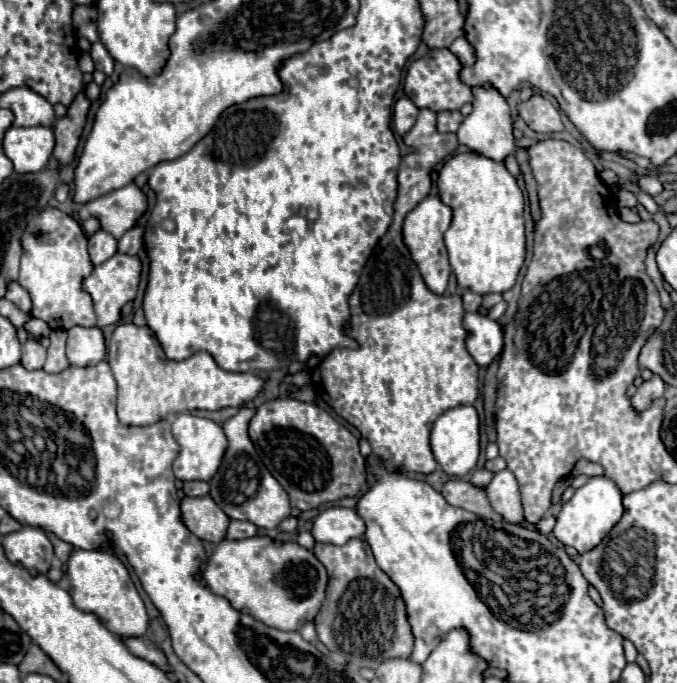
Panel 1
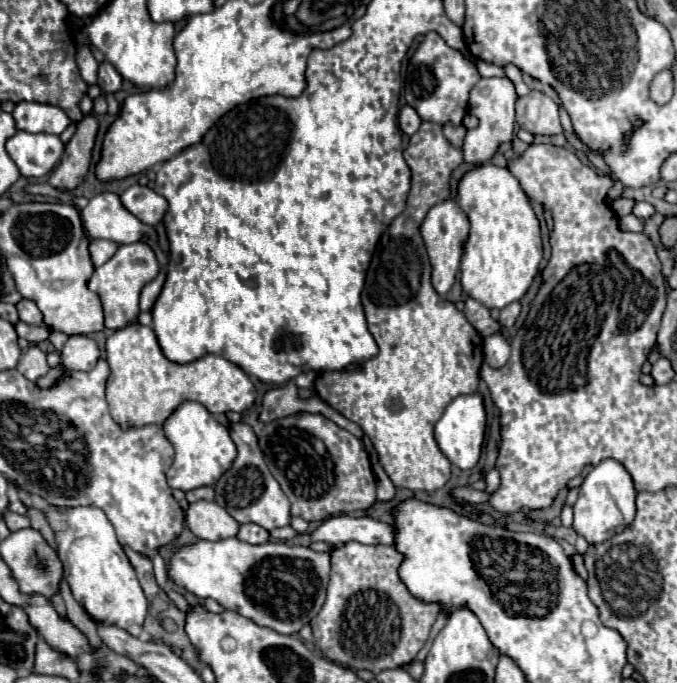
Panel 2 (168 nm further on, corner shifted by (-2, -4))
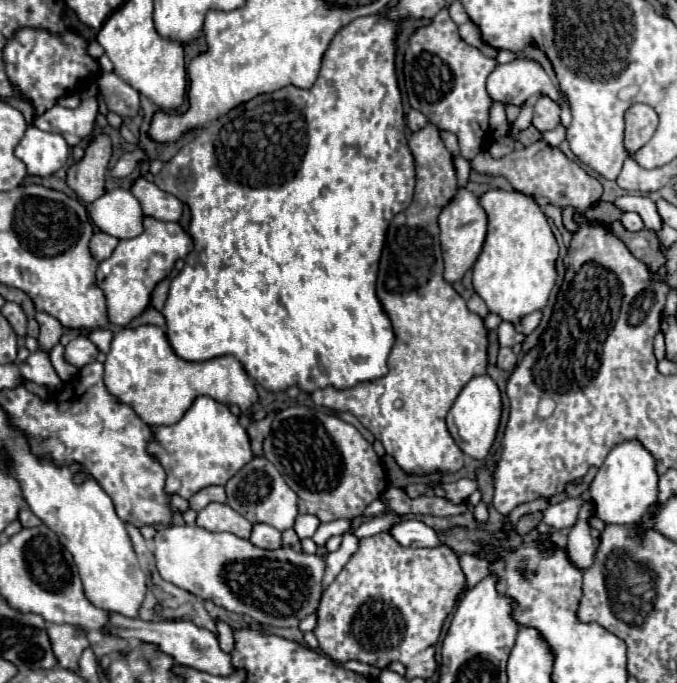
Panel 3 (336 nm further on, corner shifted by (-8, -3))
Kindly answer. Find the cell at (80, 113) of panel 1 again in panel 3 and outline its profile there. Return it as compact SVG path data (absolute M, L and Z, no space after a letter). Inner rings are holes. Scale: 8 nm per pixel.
M103 133L87 147L85 157L67 171L67 185L89 205L105 193L105 171L111 159L111 141Z

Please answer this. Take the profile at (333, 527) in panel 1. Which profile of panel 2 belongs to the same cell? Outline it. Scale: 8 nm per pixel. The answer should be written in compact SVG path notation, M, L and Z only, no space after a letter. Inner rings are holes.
M331 516L311 534L313 542L325 542L329 546L343 546L351 540L361 544L393 544L393 528L385 522L377 522L369 516Z

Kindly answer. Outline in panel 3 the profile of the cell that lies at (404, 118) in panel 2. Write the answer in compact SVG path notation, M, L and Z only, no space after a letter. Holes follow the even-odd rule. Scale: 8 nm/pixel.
M411 109L411 111L409 111L409 115L407 115L407 125L409 125L409 129L411 129L411 131L419 131L421 127L425 127L425 125L427 125L427 119L425 119L425 115L423 115L421 111Z

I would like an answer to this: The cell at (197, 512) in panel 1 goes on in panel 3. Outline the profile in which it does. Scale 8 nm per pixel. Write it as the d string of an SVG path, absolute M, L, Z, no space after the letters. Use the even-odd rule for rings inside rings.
M209 503L205 509L199 511L195 523L209 531L231 531L233 535L243 539L249 539L253 527L243 515L223 503Z

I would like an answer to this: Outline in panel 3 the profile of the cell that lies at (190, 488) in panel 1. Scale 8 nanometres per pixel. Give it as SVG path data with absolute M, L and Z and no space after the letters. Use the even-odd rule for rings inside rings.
M205 487L189 499L191 509L195 509L195 511L201 511L203 507L207 507L213 501L225 503L225 489L223 487Z

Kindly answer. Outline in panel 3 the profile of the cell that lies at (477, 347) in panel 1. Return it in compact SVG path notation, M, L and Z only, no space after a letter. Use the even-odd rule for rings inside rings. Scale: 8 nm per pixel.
M501 347L499 359L497 359L497 367L511 373L515 369L515 365L517 365L517 355L509 347Z

